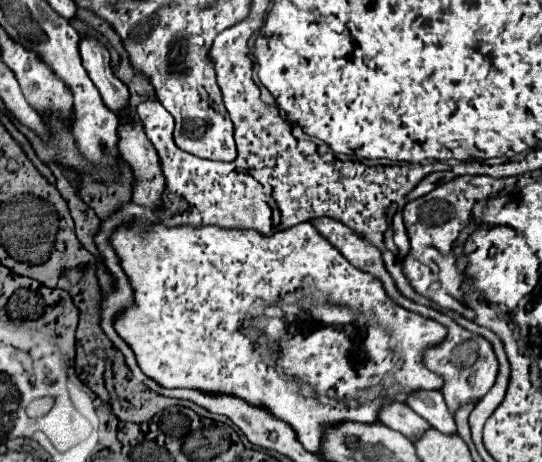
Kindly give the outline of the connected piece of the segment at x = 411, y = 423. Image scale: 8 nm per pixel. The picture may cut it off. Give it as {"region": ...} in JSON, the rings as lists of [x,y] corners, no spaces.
{"region":[[[390,400],[386,402],[380,410],[378,410],[378,420],[382,424],[386,424],[392,430],[402,432],[408,440],[414,440],[416,436],[420,436],[426,428],[430,428],[430,424],[420,418],[414,410],[410,410],[406,404]]]}

